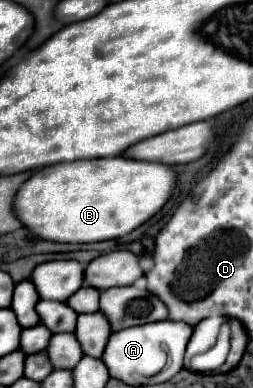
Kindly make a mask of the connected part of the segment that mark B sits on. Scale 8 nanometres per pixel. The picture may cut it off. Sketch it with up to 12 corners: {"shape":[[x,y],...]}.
{"shape":[[60,162],[16,194],[54,242],[114,240],[170,200],[168,164]]}

